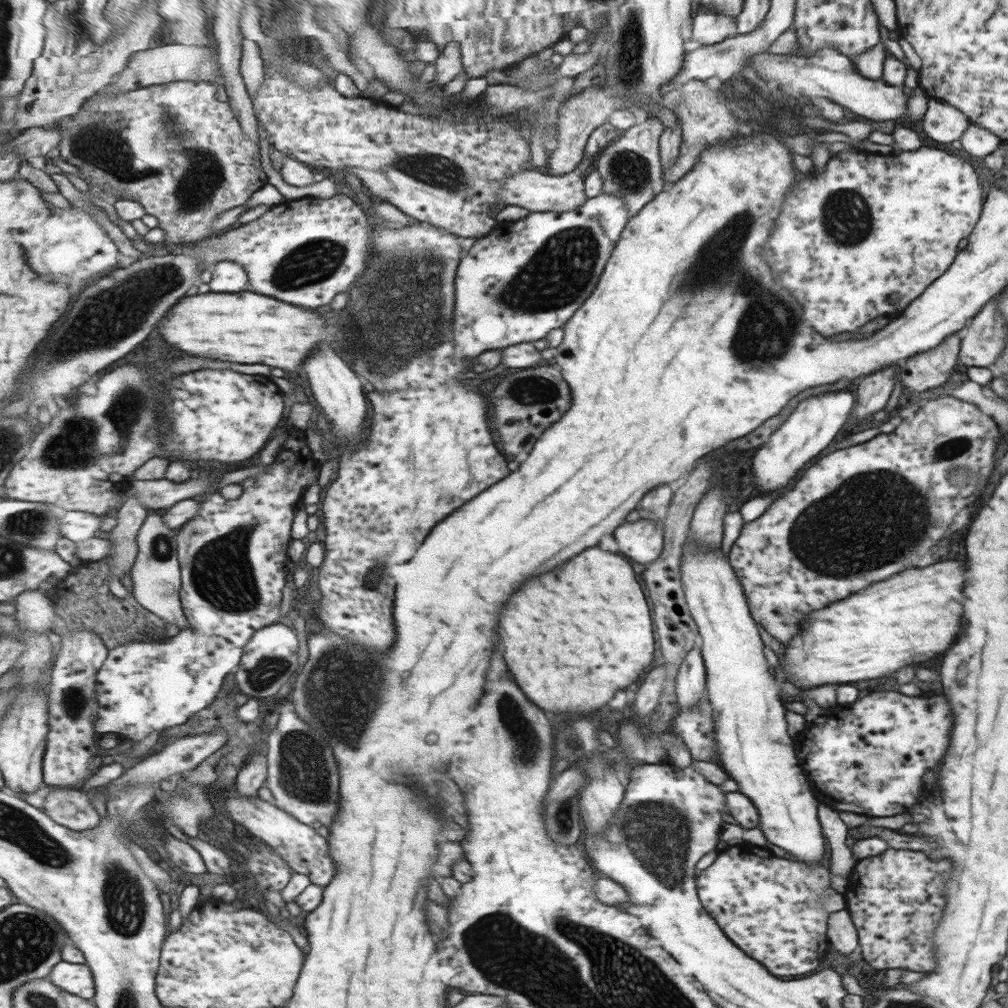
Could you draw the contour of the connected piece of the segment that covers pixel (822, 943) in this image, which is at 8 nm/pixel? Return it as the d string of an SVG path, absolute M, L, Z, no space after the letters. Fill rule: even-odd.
M740 844L722 852L716 862L698 876L698 894L702 906L708 906L710 916L718 920L718 926L724 934L740 948L748 950L752 958L760 958L773 975L800 976L816 970L828 950L826 938L826 918L828 911L823 905L823 894L830 888L828 869L824 866L812 866L792 859L776 858L768 848L756 848L756 845Z

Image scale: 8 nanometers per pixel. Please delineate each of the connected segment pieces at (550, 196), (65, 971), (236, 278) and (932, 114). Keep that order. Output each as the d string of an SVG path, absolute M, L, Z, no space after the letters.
M602 124L592 131L584 147L586 154L584 154L582 162L568 174L562 176L546 175L533 168L523 170L520 174L507 178L507 182L503 184L503 192L501 192L501 199L504 201L504 204L521 206L522 208L527 208L529 212L568 212L582 206L588 199L584 190L585 177L582 173L591 164L592 157L596 153L600 153L610 142L617 138L617 136L614 136L610 139L612 137L611 134L608 134L606 138L604 130L604 124Z
M63 960L48 977L58 986L72 994L94 1000L98 993L95 974L92 967L86 964Z
M224 261L219 262L212 270L214 282L212 290L214 292L244 292L248 290L248 270L239 262Z
M931 98L928 101L927 111L922 118L922 130L936 142L954 142L960 140L964 131L972 122L957 108Z

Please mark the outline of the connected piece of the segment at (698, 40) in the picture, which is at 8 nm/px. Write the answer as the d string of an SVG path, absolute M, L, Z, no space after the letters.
M698 14L693 18L693 42L696 45L712 45L728 39L731 30L736 29L734 15Z

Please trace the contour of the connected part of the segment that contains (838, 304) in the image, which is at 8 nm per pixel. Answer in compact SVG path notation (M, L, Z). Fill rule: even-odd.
M920 148L920 152L918 150L905 151L897 157L842 150L832 156L823 172L814 173L812 178L806 182L810 182L810 184L806 184L802 188L802 192L792 194L792 198L788 198L788 202L784 204L784 218L780 218L780 226L776 226L776 238L772 238L772 258L768 258L768 262L772 262L772 266L776 266L776 274L780 274L780 282L786 282L784 286L788 286L788 290L792 290L792 294L796 294L796 298L800 298L800 302L804 302L806 310L812 310L810 306L814 306L818 310L818 328L816 330L820 334L828 334L828 336L842 334L842 332L854 332L870 320L884 316L896 317L907 310L911 301L920 298L920 295L924 294L924 291L952 266L956 254L958 254L960 240L971 236L972 228L975 228L976 222L979 222L983 212L982 185L974 168L966 160L962 160L958 156L950 156L948 152L942 152L936 148ZM886 286L892 286L892 292L886 292ZM894 292L900 294L900 304L890 304L890 294L894 294Z

